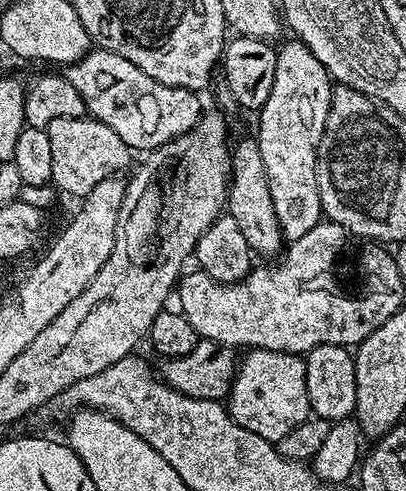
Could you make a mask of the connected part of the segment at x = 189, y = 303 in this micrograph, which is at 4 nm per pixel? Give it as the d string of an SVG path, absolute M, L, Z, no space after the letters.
M321 219L317 224L309 229L305 234L298 237L297 240L290 242L280 261L268 264L269 267L259 267L259 265L254 266L250 273L248 273L242 280L236 281L233 284L221 284L219 281L213 279L208 273L200 269L193 269L190 272L188 270L183 276L182 279L178 282L177 285L177 297L179 293L179 305L178 308L181 312L186 315L186 318L189 319L189 323L192 324L193 329L197 331L199 337L202 340L213 341L221 343L223 346L229 346L234 349L263 349L271 351L281 351L285 354L297 354L299 356L303 355L303 325L299 325L299 305L300 302L297 301L299 297L300 282L305 280L310 280L311 277L329 275L332 272L332 267L337 259L337 257L342 253L345 247L345 239L347 239L346 229L342 225L337 224L335 221L328 221L326 219Z

